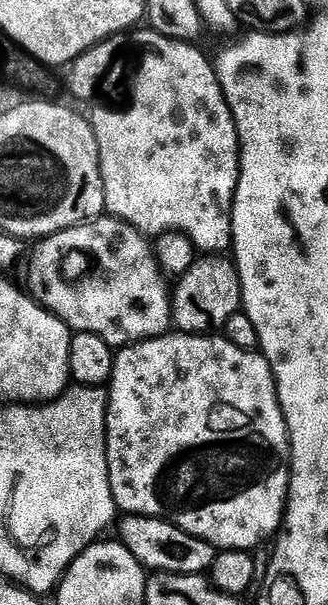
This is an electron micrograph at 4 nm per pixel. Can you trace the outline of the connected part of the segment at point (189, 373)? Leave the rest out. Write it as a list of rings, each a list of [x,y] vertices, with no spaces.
[[[167,331],[160,337],[150,337],[147,341],[136,341],[132,345],[119,348],[114,354],[114,370],[108,382],[108,400],[106,402],[106,454],[108,455],[108,471],[110,472],[110,486],[112,487],[112,495],[114,496],[114,504],[123,514],[170,521],[176,527],[188,531],[188,535],[204,539],[218,551],[228,549],[254,551],[254,548],[256,548],[261,541],[268,540],[270,536],[273,538],[275,534],[283,528],[286,498],[290,496],[290,433],[286,430],[286,420],[284,419],[282,408],[278,402],[278,385],[274,381],[272,367],[266,362],[266,358],[262,356],[261,352],[236,347],[231,341],[227,341],[225,336],[199,335],[185,331]]]

